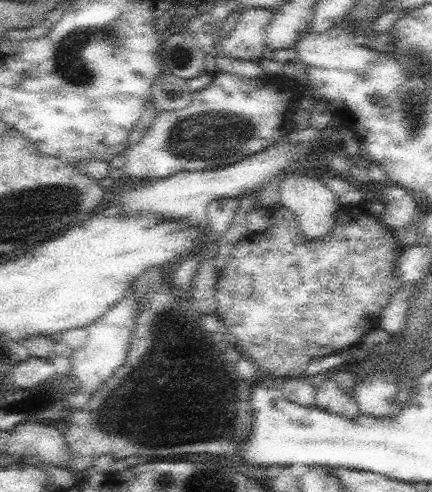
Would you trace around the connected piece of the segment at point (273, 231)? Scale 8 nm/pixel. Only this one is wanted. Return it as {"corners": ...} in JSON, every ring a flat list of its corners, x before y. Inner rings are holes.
{"corners":[[358,203,358,205,346,205,342,209,338,209,336,213,336,221,334,221,334,229,330,235,322,237,322,239,306,239,300,231,300,227,296,225,296,219,294,215,286,209,286,207,280,207,278,211,272,213,270,217,270,225,268,229,260,231,260,233,252,233,252,235,246,235,246,239,242,239,234,249,232,249,232,255,230,255,230,261,224,265,224,269,220,271,218,275,218,281,216,281,216,319,224,325,224,329,236,339,236,351,240,353,240,357,246,357,250,355,254,365,262,367,262,371,270,373,272,377,280,379,282,383,290,381,290,379,296,379,296,377,302,377,304,375,304,369,306,369,306,363,312,359,312,357,324,357,324,355,334,355,334,353,340,353,342,349,352,349,356,347,362,337,366,337,366,333,370,333,372,329,378,327,378,321,380,321,380,311,382,307,386,307,390,303,390,299,394,297,394,293,398,293,402,289,402,285,398,283,398,257,400,253,404,251,400,247,400,243,394,239,394,233,382,225,378,225,374,219,366,217,366,203]]}

